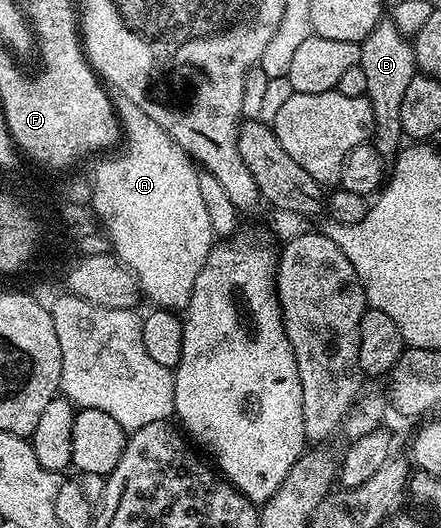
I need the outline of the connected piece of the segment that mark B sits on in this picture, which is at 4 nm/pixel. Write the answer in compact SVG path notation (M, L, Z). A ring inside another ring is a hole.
M389 19L378 23L362 44L361 61L359 66L367 79L366 97L372 105L374 134L372 142L383 160L391 162L401 150L404 136L400 125L401 99L404 98L405 90L417 74L414 46L407 36L399 33L393 22Z

